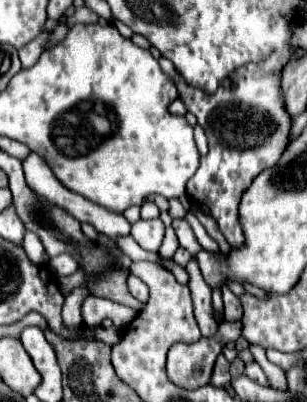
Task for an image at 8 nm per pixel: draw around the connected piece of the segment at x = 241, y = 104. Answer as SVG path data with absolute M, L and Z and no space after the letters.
M289 50L273 52L265 62L237 68L233 74L229 74L229 78L225 78L215 94L205 94L203 90L189 86L167 58L159 60L161 70L175 82L179 100L187 106L187 112L197 116L197 122L205 128L209 140L209 154L201 158L197 172L193 174L193 178L189 178L187 194L191 196L191 200L203 206L207 202L211 216L217 220L219 230L231 246L239 246L243 240L241 224L237 218L241 194L249 188L249 184L261 170L273 166L279 160L285 146L289 144L287 136L291 118L283 108L279 88L281 68L287 62Z

